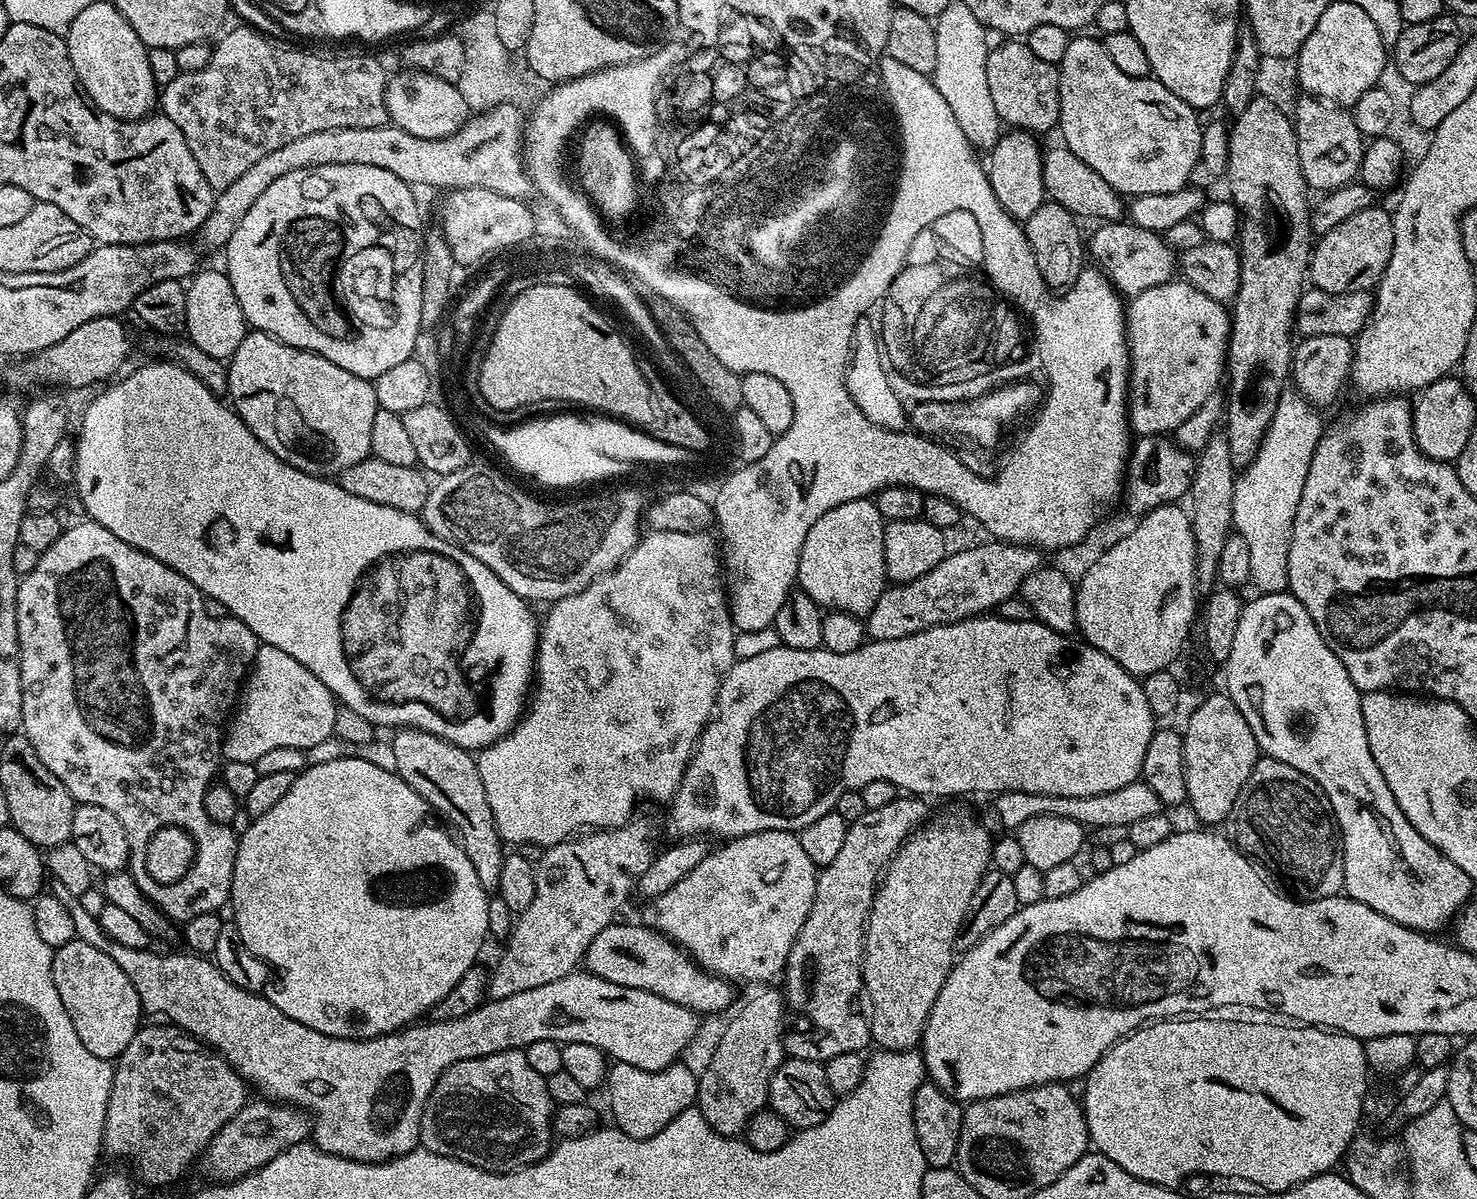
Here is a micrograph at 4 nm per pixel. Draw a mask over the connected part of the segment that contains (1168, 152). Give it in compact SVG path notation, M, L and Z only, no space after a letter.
M1076 34L1069 39L1066 55L1062 57L1062 62L1058 66L1060 70L1060 77L1058 78L1058 94L1060 95L1058 132L1064 135L1063 147L1068 148L1074 154L1078 154L1078 158L1082 158L1082 162L1086 162L1086 166L1090 166L1090 170L1102 174L1102 178L1106 178L1106 182L1110 182L1110 186L1114 186L1114 190L1124 198L1141 196L1142 194L1170 194L1174 190L1185 187L1191 181L1194 162L1198 162L1198 154L1202 146L1202 134L1200 133L1202 120L1196 117L1199 116L1197 109L1191 108L1186 102L1182 102L1182 98L1178 98L1178 94L1170 94L1170 90L1166 90L1166 86L1162 86L1162 82L1158 79L1148 76L1130 78L1130 74L1122 74L1122 70L1118 70L1118 66L1114 66L1110 54L1106 54L1103 43L1095 35L1092 35L1093 37L1084 35L1088 34Z

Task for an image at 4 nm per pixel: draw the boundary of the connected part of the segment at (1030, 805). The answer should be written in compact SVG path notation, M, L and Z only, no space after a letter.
M1143 779L1135 780L1130 786L1122 786L1122 790L1110 790L1110 794L1090 794L1086 798L1062 798L1061 796L1047 796L1033 792L1000 792L995 797L996 816L1000 819L1001 829L1015 830L1026 822L1026 818L1035 816L1057 816L1070 818L1070 822L1078 822L1085 829L1091 830L1098 826L1131 826L1142 818L1151 818L1153 814L1162 811L1158 794L1150 790Z

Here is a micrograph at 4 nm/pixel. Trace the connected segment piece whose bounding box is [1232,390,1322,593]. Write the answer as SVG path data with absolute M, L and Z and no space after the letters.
M1285 390L1276 403L1274 418L1256 456L1249 464L1243 465L1242 471L1235 477L1232 528L1246 540L1250 550L1250 584L1261 593L1288 591L1288 547L1292 537L1292 523L1296 507L1302 498L1302 486L1306 486L1306 470L1310 470L1310 458L1314 458L1314 450L1322 435L1320 416L1321 413L1299 392Z

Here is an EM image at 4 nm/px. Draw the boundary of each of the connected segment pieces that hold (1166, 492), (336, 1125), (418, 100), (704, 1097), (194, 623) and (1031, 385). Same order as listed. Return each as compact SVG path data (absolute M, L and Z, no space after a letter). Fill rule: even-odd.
M1167 435L1141 436L1131 445L1126 465L1126 500L1132 518L1139 518L1152 508L1180 502L1189 495L1195 474L1196 456L1180 447Z
M52 880L50 892L70 912L76 939L90 942L90 946L102 950L102 954L110 954L110 958L118 962L126 978L130 978L134 990L138 990L140 1007L145 1013L161 1012L165 1021L175 1024L181 1032L196 1037L209 1049L215 1050L245 1082L255 1091L257 1088L260 1091L257 1093L263 1094L269 1101L303 1108L311 1119L310 1136L316 1147L324 1152L333 1152L335 1156L367 1164L385 1164L417 1148L426 1102L435 1090L440 1075L452 1064L489 1056L507 1048L523 1050L534 1042L553 1040L561 1046L586 1042L586 1046L594 1046L613 1061L629 1063L640 1071L656 1072L677 1063L700 1028L701 1017L686 1006L666 1002L666 998L658 998L658 994L650 994L646 990L606 982L606 978L598 978L587 970L577 970L566 974L566 978L558 978L558 982L546 982L546 986L534 986L534 990L522 990L522 994L510 994L510 998L489 999L457 1020L437 1020L428 1024L416 1022L389 1036L369 1040L334 1038L330 1034L310 1030L310 1026L302 1026L302 1022L294 1022L294 1018L286 1018L286 1014L282 1014L282 1010L278 1010L267 995L234 986L234 982L230 982L230 978L226 978L226 974L222 974L220 967L211 959L184 950L172 952L169 956L148 948L130 950L128 946L114 942L114 938L102 930L99 919L82 907L80 897L70 894L62 882Z
M403 70L389 79L386 86L386 110L395 127L414 134L414 138L446 138L469 119L470 111L457 85L450 80L431 76L428 72Z
M772 986L765 987L757 994L753 1000L748 1000L736 1012L736 1017L724 1028L724 1033L720 1036L720 1041L716 1044L716 1049L712 1052L712 1057L708 1060L708 1065L704 1068L704 1073L699 1073L699 1084L697 1086L697 1098L695 1107L700 1109L700 1113L710 1122L710 1126L718 1134L739 1137L744 1131L744 1127L750 1122L750 1118L755 1112L768 1104L768 1087L770 1078L774 1070L786 1058L784 1051L784 1012L786 1013L786 1000L779 991L776 992Z
M84 518L81 524L72 524L61 531L58 539L45 552L40 553L38 562L30 574L19 577L16 586L16 625L18 626L18 646L20 647L20 677L22 678L22 735L28 739L30 746L34 746L34 754L70 790L72 799L77 804L102 806L102 810L110 810L118 822L122 822L122 830L126 830L128 843L128 868L132 874L132 881L146 894L169 921L183 922L190 918L198 918L198 914L219 913L220 907L229 903L232 894L232 871L236 857L237 833L226 824L219 824L206 814L204 795L209 784L213 783L218 772L218 765L222 760L222 733L226 728L226 721L237 703L242 692L242 685L252 666L252 659L256 657L258 637L250 626L246 626L235 616L227 614L211 616L206 614L204 593L199 592L178 570L158 562L150 554L122 542L118 534L110 534L106 526L96 523L91 518ZM150 826L180 826L182 834L188 842L194 842L192 850L192 864L186 864L182 874L174 880L160 882L148 870L148 850L150 842L158 834L150 834Z
M1021 378L973 400L916 402L907 413L907 423L917 436L935 440L943 448L950 449L962 462L962 466L966 466L974 474L991 477L994 472L992 459L995 458L996 447L1004 436L1004 427L1014 423L1023 412L1030 411L1032 407L1035 409L1041 403L1042 388L1034 381L1032 378Z

